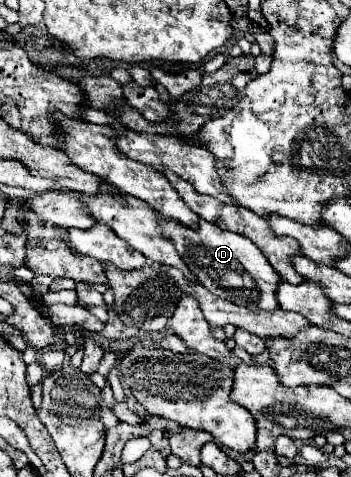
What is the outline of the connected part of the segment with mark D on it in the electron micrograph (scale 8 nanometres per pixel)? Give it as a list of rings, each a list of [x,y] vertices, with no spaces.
[[[161,219],[161,227],[163,227],[163,233],[169,239],[173,239],[173,245],[177,247],[181,259],[187,263],[187,267],[197,277],[197,281],[203,287],[207,287],[213,295],[233,301],[237,305],[249,307],[253,311],[279,309],[275,291],[281,277],[251,239],[239,233],[223,231],[203,219],[199,219],[199,227],[195,231],[167,219]]]

